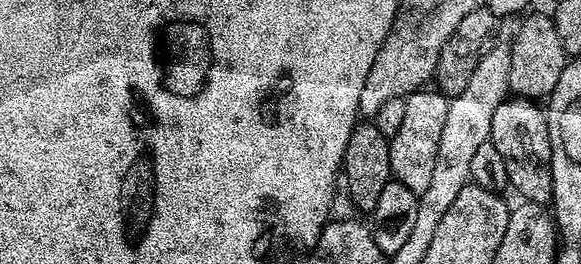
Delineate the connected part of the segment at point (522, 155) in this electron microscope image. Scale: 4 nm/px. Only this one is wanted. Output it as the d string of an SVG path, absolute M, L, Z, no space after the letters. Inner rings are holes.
M517 95L502 101L492 115L490 141L494 143L501 158L504 159L509 188L514 188L522 201L549 206L554 200L550 166L552 159L550 132L546 122L546 109L538 105L541 104Z

